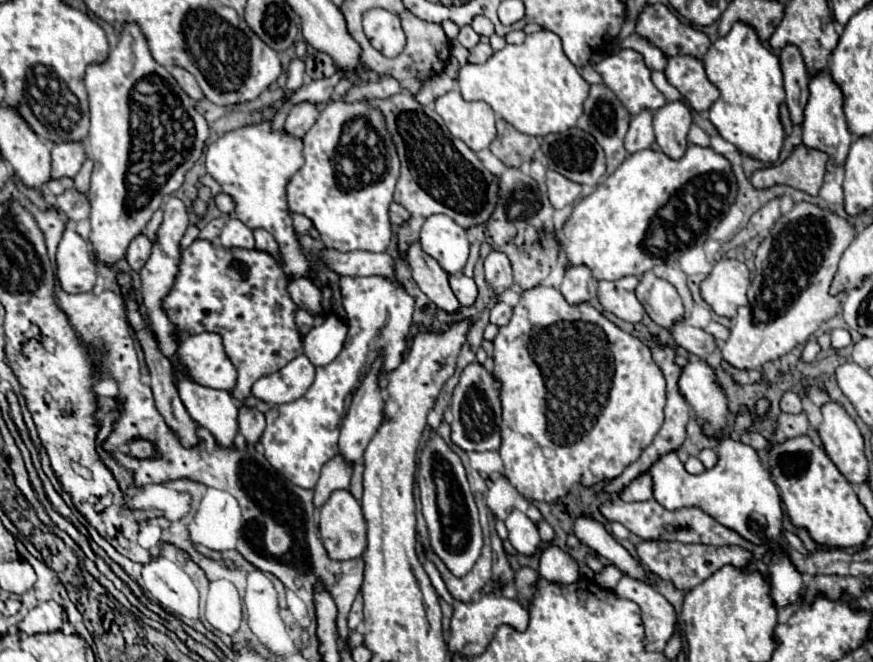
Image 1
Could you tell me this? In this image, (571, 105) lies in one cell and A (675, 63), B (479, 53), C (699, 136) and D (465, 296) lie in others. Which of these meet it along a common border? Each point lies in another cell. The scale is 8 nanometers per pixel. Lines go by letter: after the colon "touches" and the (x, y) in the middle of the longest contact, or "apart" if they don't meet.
A: apart
B: touches (484, 62)
C: apart
D: apart

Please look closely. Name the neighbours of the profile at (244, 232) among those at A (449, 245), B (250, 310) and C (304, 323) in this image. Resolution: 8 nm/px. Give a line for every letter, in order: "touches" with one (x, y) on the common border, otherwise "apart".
A: apart
B: touches (234, 246)
C: apart

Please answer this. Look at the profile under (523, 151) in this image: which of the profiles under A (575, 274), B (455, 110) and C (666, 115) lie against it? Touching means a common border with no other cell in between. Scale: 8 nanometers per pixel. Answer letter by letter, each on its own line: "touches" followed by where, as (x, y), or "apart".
A: apart
B: touches (496, 132)
C: apart

